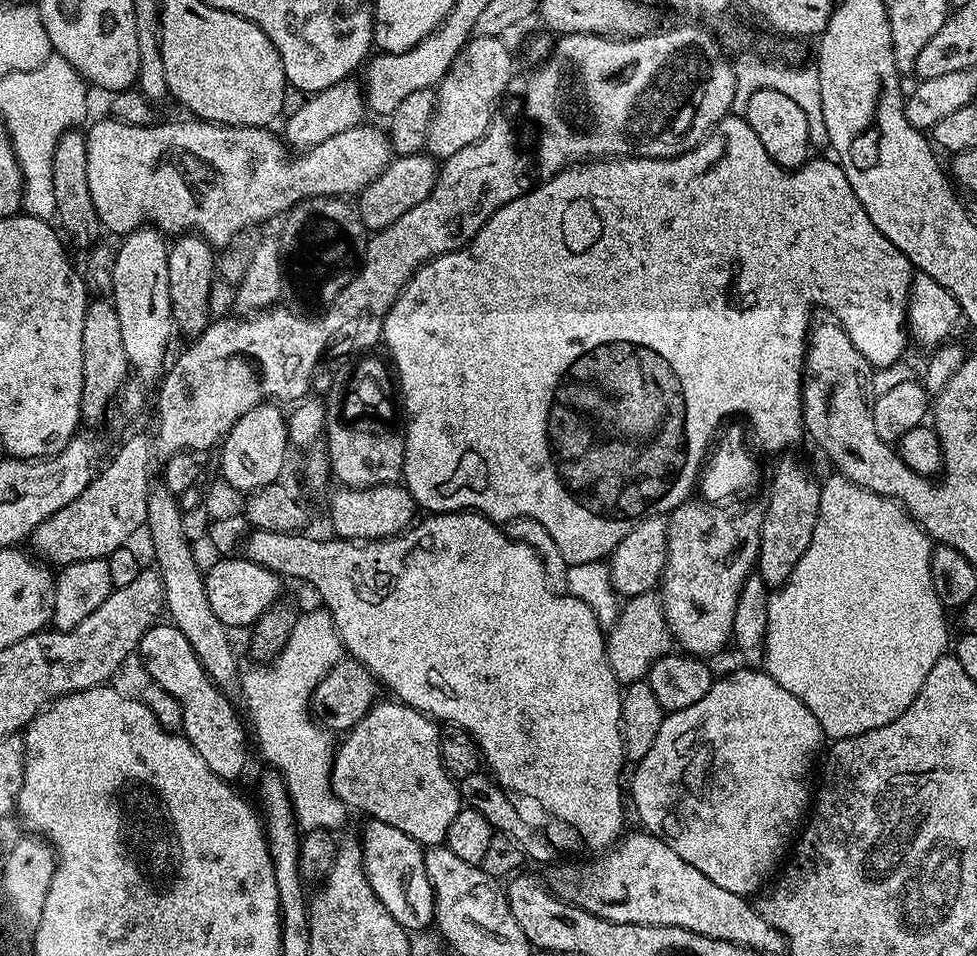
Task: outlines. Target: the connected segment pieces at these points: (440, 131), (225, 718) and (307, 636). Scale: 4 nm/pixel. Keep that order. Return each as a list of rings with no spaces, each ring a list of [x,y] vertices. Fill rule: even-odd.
[[[473,35],[466,47],[458,54],[458,58],[454,58],[450,70],[436,88],[436,109],[434,118],[430,122],[426,145],[427,151],[433,157],[439,158],[441,161],[450,158],[450,154],[458,154],[458,150],[462,150],[462,146],[470,146],[470,142],[478,142],[482,138],[482,134],[486,134],[493,116],[498,112],[496,103],[503,98],[504,91],[507,90],[508,83],[512,80],[512,56],[508,53],[504,42],[498,36]]]
[[[160,622],[149,628],[140,640],[138,657],[148,671],[147,679],[162,686],[180,704],[182,710],[182,734],[202,754],[202,762],[229,782],[244,768],[248,760],[248,744],[244,741],[244,728],[236,717],[233,701],[227,700],[212,683],[208,673],[197,660],[190,642],[175,626]]]
[[[317,606],[313,612],[308,612],[305,614],[297,615],[296,617],[296,625],[294,625],[293,629],[290,630],[289,638],[285,643],[284,648],[281,652],[274,657],[270,662],[267,663],[257,663],[254,668],[245,667],[243,669],[242,675],[240,677],[240,690],[242,693],[242,704],[245,704],[248,707],[248,716],[252,719],[252,728],[256,731],[256,740],[260,743],[260,752],[265,756],[266,759],[269,760],[270,763],[273,764],[275,771],[278,773],[283,786],[284,791],[286,793],[286,798],[292,804],[292,812],[296,816],[297,825],[301,829],[313,832],[314,830],[318,830],[319,828],[325,830],[337,830],[336,828],[340,828],[344,824],[344,812],[346,813],[346,805],[340,801],[338,798],[338,794],[334,794],[332,792],[332,758],[334,755],[334,736],[333,733],[329,732],[327,728],[321,726],[314,719],[312,714],[312,695],[314,694],[314,690],[318,686],[318,682],[322,682],[322,678],[326,678],[326,674],[334,667],[336,663],[345,655],[344,646],[340,642],[340,635],[338,634],[338,630],[334,626],[334,622],[332,621],[332,616],[327,610],[323,607]]]

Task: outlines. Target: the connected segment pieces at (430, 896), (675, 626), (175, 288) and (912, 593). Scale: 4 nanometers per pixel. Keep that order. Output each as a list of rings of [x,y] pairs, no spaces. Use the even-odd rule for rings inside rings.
[[[374,819],[367,821],[362,835],[364,873],[382,906],[409,933],[416,934],[434,920],[434,894],[426,874],[425,849],[410,834],[402,834],[395,826]]]
[[[689,498],[673,508],[667,517],[668,553],[664,575],[658,585],[658,595],[664,606],[664,620],[675,643],[679,647],[681,644],[685,653],[701,658],[712,658],[724,643],[727,645],[731,641],[734,606],[738,606],[738,594],[756,567],[756,555],[760,553],[760,531],[766,514],[763,499],[737,512],[724,507],[719,503],[708,503],[703,498]]]
[[[180,234],[171,241],[168,250],[170,266],[170,306],[175,331],[187,338],[200,336],[210,323],[208,303],[212,300],[212,275],[216,272],[216,260],[212,257],[213,245],[195,234]]]
[[[839,474],[823,477],[820,486],[820,505],[818,506],[818,526],[814,526],[814,538],[810,546],[806,546],[806,554],[798,558],[798,566],[790,574],[790,578],[775,589],[768,598],[768,637],[764,643],[764,664],[768,675],[778,682],[790,694],[794,694],[818,718],[825,737],[829,741],[842,738],[854,738],[858,734],[866,734],[870,730],[878,730],[878,726],[886,726],[894,722],[894,718],[902,715],[916,700],[916,693],[922,690],[922,682],[934,670],[934,662],[945,655],[948,644],[948,620],[944,603],[934,590],[934,582],[930,574],[930,562],[934,541],[924,533],[904,505],[890,496],[879,496]]]

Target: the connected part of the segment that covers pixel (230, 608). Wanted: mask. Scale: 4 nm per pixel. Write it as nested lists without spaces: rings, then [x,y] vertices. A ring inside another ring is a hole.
[[[220,558],[220,561],[212,569],[203,573],[206,586],[206,598],[210,598],[210,606],[214,614],[218,614],[220,621],[229,630],[236,628],[247,629],[256,623],[256,620],[273,603],[281,599],[281,577],[275,572],[266,570],[260,564],[255,564],[247,558],[240,560],[228,560],[232,558]]]

